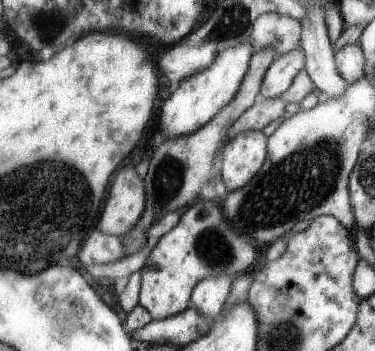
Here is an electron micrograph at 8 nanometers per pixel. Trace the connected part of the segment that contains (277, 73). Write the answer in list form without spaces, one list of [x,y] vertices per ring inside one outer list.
[[[301,47],[275,58],[265,72],[259,93],[260,99],[280,96],[303,68],[304,51]]]

